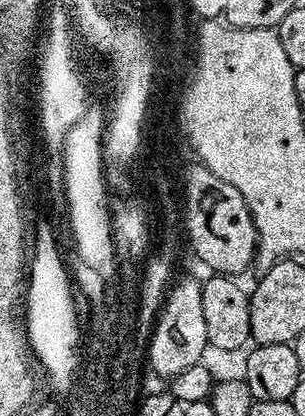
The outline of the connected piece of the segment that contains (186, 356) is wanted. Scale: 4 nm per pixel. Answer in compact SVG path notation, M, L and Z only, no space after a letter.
M184 277L169 288L152 328L146 361L160 377L177 377L186 367L201 364L204 349L209 348L206 335L206 318L202 316L202 284L192 277Z

